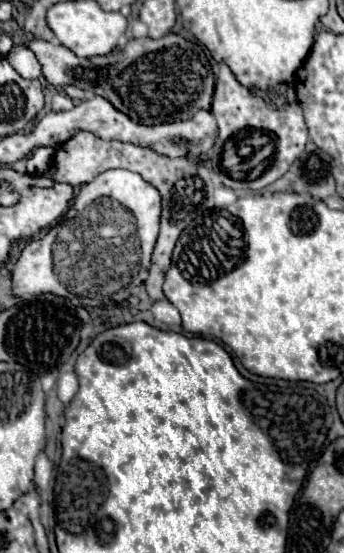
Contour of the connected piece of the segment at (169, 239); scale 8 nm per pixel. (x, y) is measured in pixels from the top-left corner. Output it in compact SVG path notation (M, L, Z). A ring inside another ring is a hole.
M80 131L54 151L52 165L42 175L48 177L50 181L70 183L72 187L76 187L76 185L84 185L84 183L96 179L106 169L114 169L114 167L122 167L122 169L142 175L142 179L148 181L150 185L154 185L162 195L160 235L158 235L158 241L156 241L154 253L152 253L150 277L144 283L148 295L154 301L160 301L160 299L164 299L164 293L162 293L164 279L162 277L166 275L166 271L170 267L170 257L172 257L172 249L176 245L178 235L198 213L214 207L214 197L212 197L214 183L212 183L210 171L204 167L204 163L200 163L192 157L166 157L152 149L144 149L138 145L124 145L120 141L102 141L100 137L96 137L90 131Z

